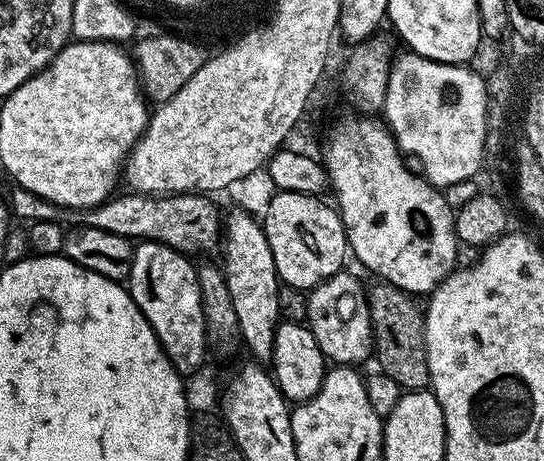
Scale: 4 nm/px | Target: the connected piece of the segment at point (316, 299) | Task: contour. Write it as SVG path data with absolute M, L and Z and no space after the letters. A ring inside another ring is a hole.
M349 271L335 273L330 279L326 279L321 285L316 286L307 294L308 316L306 324L311 329L314 339L318 339L318 347L324 352L325 358L336 365L359 366L359 361L369 360L373 352L372 347L372 320L368 310L368 298L366 296L365 282L360 282Z

